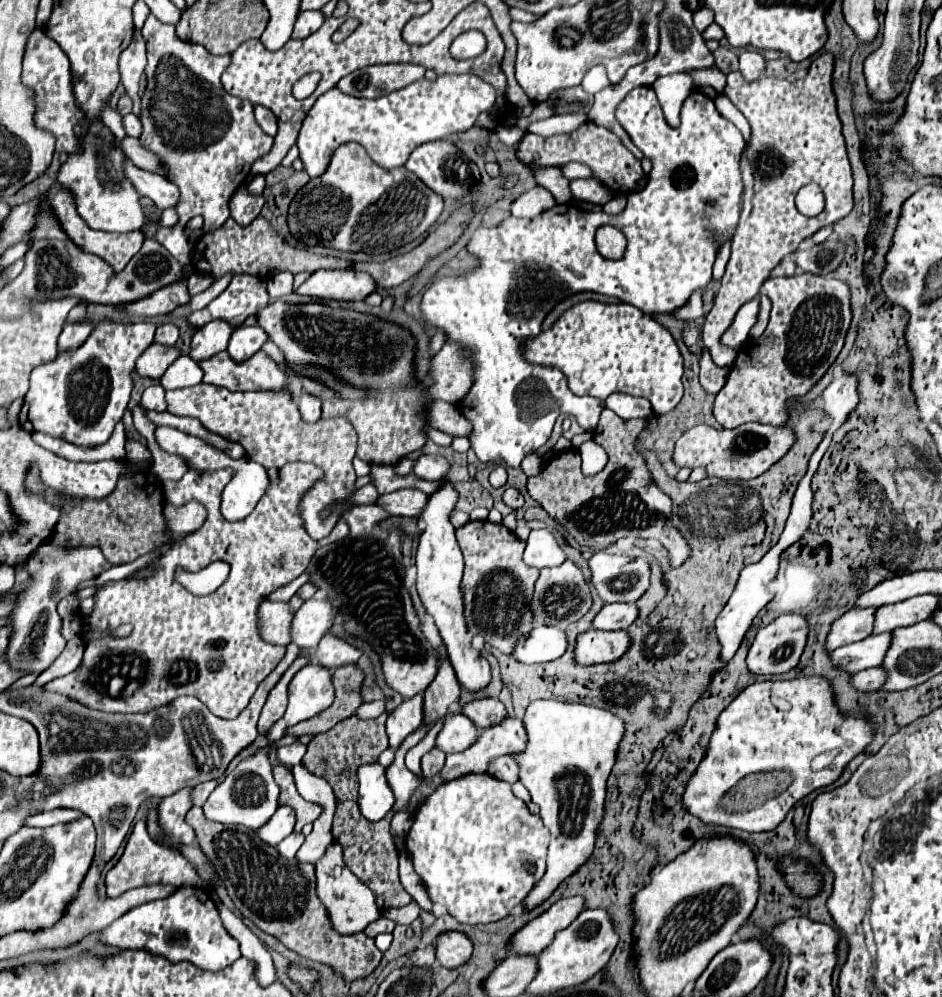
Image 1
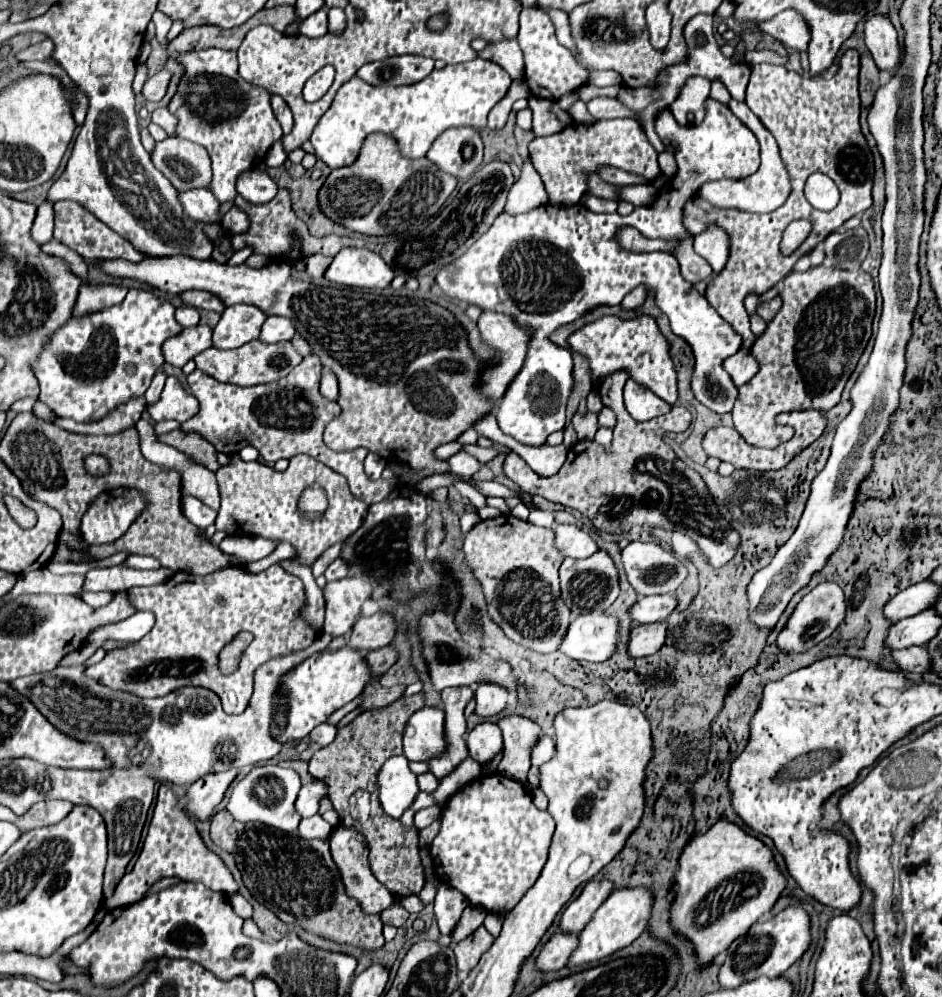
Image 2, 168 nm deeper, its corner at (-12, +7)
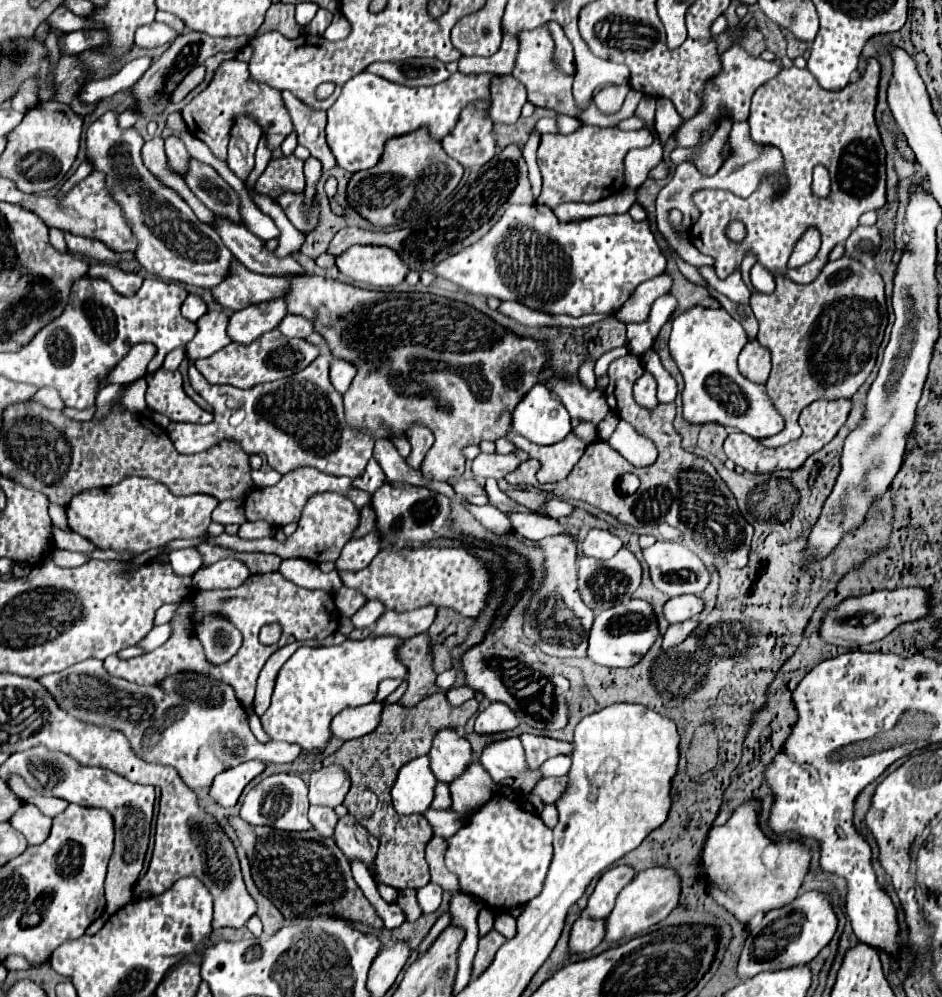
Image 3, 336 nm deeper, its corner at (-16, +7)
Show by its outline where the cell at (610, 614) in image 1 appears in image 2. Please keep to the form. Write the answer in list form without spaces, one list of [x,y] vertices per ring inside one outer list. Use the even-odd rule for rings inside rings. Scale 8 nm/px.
[[[670,594],[664,596],[642,596],[638,602],[634,602],[628,608],[628,616],[636,624],[652,624],[652,622],[664,622],[666,616],[674,610],[676,598]]]

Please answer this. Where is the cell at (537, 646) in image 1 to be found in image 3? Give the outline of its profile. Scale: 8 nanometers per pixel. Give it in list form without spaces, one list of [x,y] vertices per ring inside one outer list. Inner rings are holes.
[[[632,598],[596,616],[590,632],[588,658],[592,658],[596,664],[610,666],[610,668],[630,668],[638,664],[642,656],[646,656],[646,652],[652,648],[652,644],[658,638],[660,638],[660,630],[658,630],[658,620],[652,610],[652,604],[646,600]]]

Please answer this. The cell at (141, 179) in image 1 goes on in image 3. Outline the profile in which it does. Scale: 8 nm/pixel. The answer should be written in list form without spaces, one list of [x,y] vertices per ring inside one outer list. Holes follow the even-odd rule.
[[[216,216],[216,232],[232,254],[252,272],[272,276],[304,276],[306,270],[292,256],[278,258],[266,250],[264,240],[254,236],[246,226],[238,226],[226,218]]]

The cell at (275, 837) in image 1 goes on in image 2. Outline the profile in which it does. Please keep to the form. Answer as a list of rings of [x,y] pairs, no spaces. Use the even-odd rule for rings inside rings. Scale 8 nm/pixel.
[[[310,782],[302,786],[298,798],[296,798],[296,812],[300,812],[302,818],[314,816],[318,812],[318,802],[320,798],[326,796],[326,786],[320,782]]]

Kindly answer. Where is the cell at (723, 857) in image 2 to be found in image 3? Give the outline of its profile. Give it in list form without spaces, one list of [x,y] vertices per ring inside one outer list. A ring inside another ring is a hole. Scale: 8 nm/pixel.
[[[742,804],[722,826],[712,826],[704,844],[702,868],[708,874],[708,892],[740,922],[748,924],[758,912],[790,904],[798,896],[810,866],[810,850],[796,840],[770,840],[760,828],[760,804]]]

